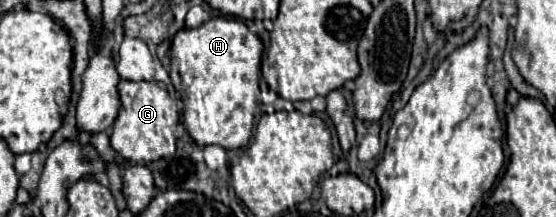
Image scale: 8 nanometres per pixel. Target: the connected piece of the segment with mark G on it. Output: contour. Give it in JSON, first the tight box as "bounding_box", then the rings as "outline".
{"bounding_box":[111,80,179,164],"outline":[[[121,80],[119,86],[121,110],[111,132],[111,148],[131,164],[149,164],[153,160],[171,156],[175,152],[175,126],[179,124],[179,110],[175,100],[157,82]]]}

